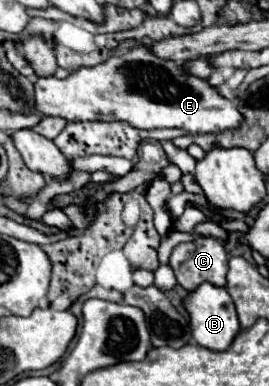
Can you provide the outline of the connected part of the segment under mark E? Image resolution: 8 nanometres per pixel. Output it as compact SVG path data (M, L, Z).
M144 42L142 48L114 54L98 66L74 70L64 80L56 76L36 78L36 110L72 122L124 120L134 128L184 128L190 134L212 134L240 124L242 116L230 100L222 98L206 80L186 76L180 64L156 58L148 46L150 42Z

